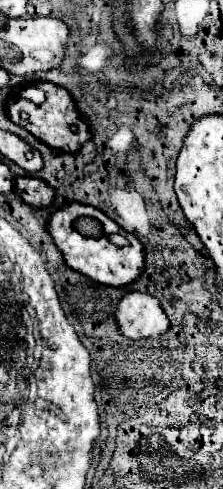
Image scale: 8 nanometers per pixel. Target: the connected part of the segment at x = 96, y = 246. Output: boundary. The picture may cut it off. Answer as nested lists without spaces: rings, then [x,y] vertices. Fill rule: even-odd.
[[[80,202],[66,204],[66,206],[58,208],[50,216],[50,220],[46,224],[46,230],[52,236],[52,242],[56,244],[56,248],[60,250],[64,262],[72,270],[76,270],[76,272],[92,278],[94,282],[100,282],[100,284],[106,284],[106,286],[128,286],[130,282],[134,282],[144,272],[144,246],[138,242],[138,238],[132,236],[132,234],[128,234],[126,230],[122,230],[114,220],[110,220],[104,212],[100,212],[94,206],[80,204]],[[80,216],[92,216],[92,218],[96,218],[102,224],[102,228],[104,228],[106,234],[122,234],[122,236],[126,236],[130,240],[130,246],[116,248],[116,246],[112,246],[108,242],[108,238],[86,238],[86,236],[78,234],[74,230],[72,222],[76,218],[80,218]]]

